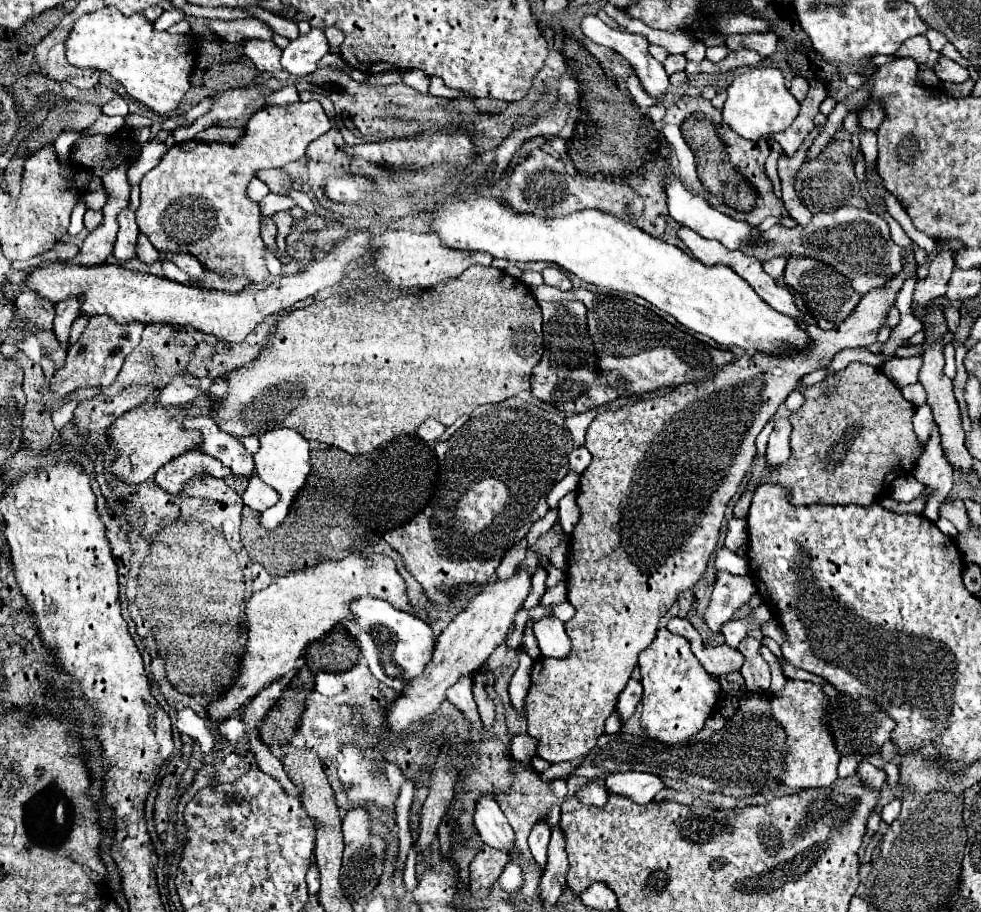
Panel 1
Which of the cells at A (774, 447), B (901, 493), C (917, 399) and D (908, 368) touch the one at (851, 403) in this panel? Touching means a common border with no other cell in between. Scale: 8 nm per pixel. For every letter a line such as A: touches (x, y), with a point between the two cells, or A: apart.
A: touches (788, 444)
B: touches (895, 479)
C: touches (907, 399)
D: touches (889, 378)

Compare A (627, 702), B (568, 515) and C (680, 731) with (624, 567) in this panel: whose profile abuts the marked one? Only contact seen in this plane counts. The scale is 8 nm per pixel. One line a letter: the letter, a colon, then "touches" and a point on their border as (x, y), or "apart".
A: touches (621, 692)
B: touches (579, 512)
C: touches (648, 647)

